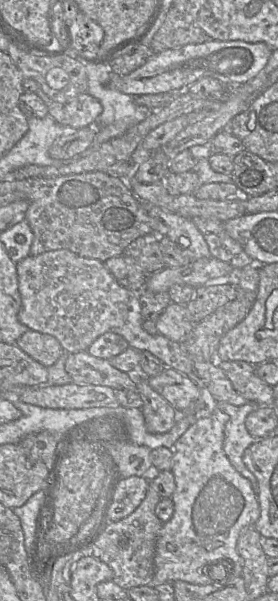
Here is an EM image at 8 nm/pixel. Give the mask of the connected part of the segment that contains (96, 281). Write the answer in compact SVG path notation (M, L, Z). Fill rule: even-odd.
M60 249L28 256L16 264L18 289L21 296L19 321L33 331L55 337L66 353L87 351L90 345L102 334L114 332L121 335L129 346L138 351L149 351L162 361L166 368L185 374L204 392L211 404L227 402L235 406L249 403L241 396L218 366L217 360L209 362L194 360L184 349L183 344L155 333L150 334L142 326L141 307L138 293L134 293L117 283L105 264L97 259L81 257L67 249Z

